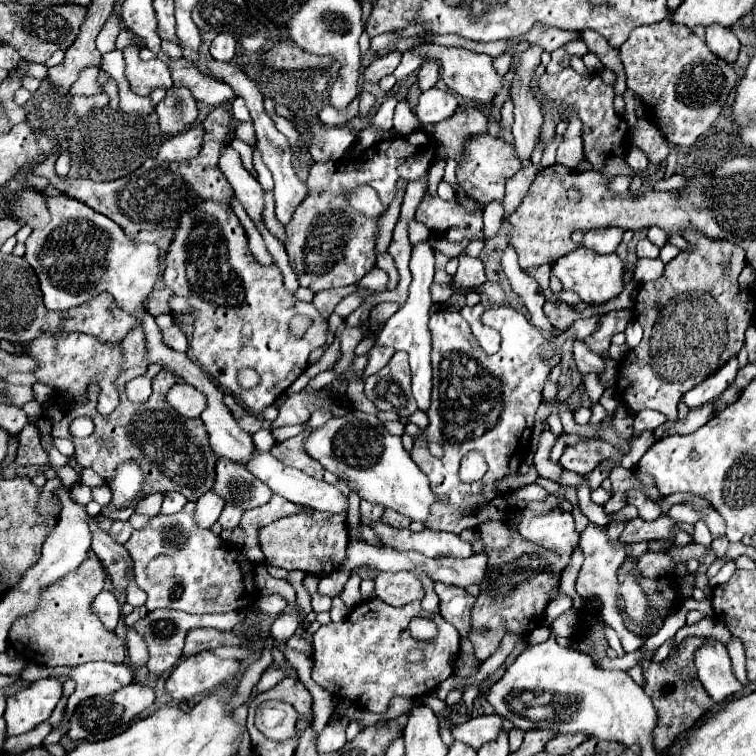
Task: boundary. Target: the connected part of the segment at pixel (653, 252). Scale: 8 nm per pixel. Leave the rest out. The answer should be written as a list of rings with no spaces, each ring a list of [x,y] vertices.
[[[641,239],[637,243],[637,257],[659,257],[659,247],[653,245],[649,239]]]

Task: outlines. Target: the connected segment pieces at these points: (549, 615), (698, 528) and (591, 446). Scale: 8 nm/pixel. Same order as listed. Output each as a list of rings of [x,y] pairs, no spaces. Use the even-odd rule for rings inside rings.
[[[560,594],[557,599],[554,599],[547,606],[543,625],[550,627],[554,620],[557,619],[561,613],[567,611],[571,605],[573,605],[573,601],[571,601],[567,595]]]
[[[699,521],[694,525],[693,540],[695,543],[712,543],[712,535],[704,522]]]
[[[581,441],[575,447],[567,447],[565,453],[561,455],[561,465],[565,469],[577,471],[577,473],[589,473],[593,471],[593,467],[612,457],[616,462],[620,461],[624,456],[620,447],[605,443],[605,441]]]

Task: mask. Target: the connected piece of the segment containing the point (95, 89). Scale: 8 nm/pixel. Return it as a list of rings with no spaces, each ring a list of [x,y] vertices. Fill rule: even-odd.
[[[87,67],[87,69],[83,69],[81,75],[79,75],[79,79],[71,85],[69,95],[71,95],[71,97],[77,97],[77,95],[91,97],[91,95],[101,93],[101,87],[97,85],[97,79],[95,79],[97,73],[99,73],[97,67]]]

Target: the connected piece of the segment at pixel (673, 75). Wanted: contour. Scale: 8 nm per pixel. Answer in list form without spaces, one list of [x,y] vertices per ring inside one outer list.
[[[671,19],[635,27],[629,39],[619,47],[619,51],[627,73],[627,89],[631,89],[641,99],[647,119],[659,129],[665,141],[679,147],[691,147],[703,133],[709,131],[709,125],[713,125],[713,121],[721,113],[727,95],[737,85],[737,75],[733,65],[713,55],[701,37],[697,37],[685,25],[673,23]]]

